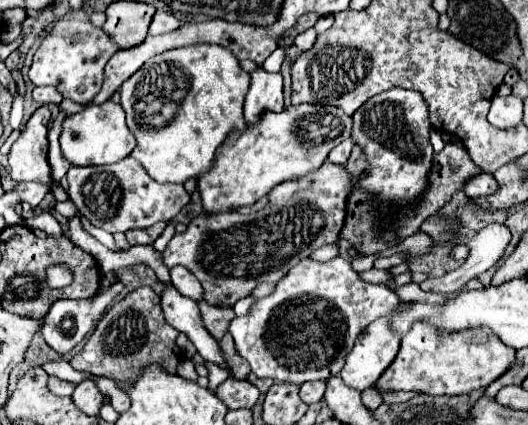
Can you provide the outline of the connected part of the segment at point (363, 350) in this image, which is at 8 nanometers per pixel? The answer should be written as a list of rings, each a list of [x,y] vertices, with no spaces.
[[[379,318],[375,320],[371,326],[367,326],[355,340],[355,346],[351,350],[351,354],[347,356],[347,362],[343,366],[343,370],[339,372],[339,376],[343,378],[343,382],[355,390],[365,390],[369,386],[373,386],[379,376],[387,370],[387,366],[395,360],[395,354],[399,352],[399,344],[401,338],[399,334],[395,334],[391,330],[391,320],[389,318]]]

